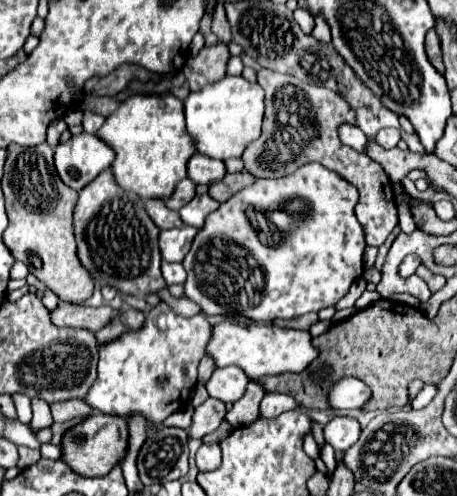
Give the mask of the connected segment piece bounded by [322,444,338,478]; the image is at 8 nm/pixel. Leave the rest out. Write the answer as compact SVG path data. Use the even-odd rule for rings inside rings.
M324 444L324 448L322 448L322 460L324 460L326 468L328 468L328 478L330 478L330 474L334 472L334 468L336 468L336 464L338 464L336 452L334 452L334 448L332 448L330 444Z

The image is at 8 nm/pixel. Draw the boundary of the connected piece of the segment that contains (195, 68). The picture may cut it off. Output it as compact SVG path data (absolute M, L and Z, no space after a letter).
M216 42L212 46L204 46L198 56L190 58L184 64L184 76L190 90L200 90L202 86L216 82L226 76L226 62L230 58L228 44Z

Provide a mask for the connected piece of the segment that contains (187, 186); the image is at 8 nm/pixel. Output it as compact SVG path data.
M184 178L184 180L178 182L172 198L166 200L166 206L168 206L170 210L176 210L176 212L178 212L178 210L180 210L184 204L188 204L194 196L196 196L196 184L194 184L190 178Z

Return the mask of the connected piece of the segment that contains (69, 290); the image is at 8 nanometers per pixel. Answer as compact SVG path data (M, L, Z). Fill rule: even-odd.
M46 142L36 150L26 150L16 144L8 146L2 190L6 198L6 214L10 220L2 238L12 256L24 262L30 274L44 282L46 288L50 288L60 300L72 304L86 302L94 292L94 278L88 274L88 270L84 270L84 266L80 266L76 254L72 212L78 192L60 180L52 160L52 146ZM30 256L38 256L40 266L34 266Z

